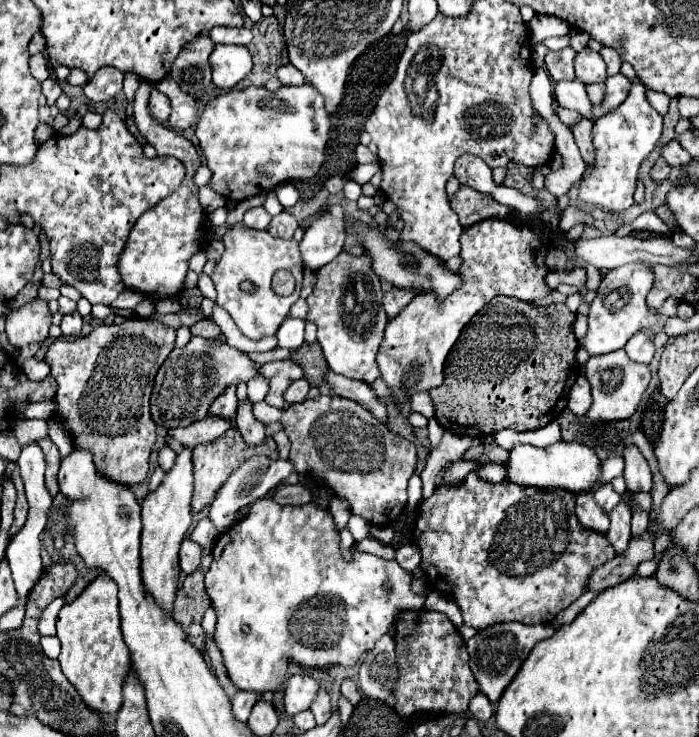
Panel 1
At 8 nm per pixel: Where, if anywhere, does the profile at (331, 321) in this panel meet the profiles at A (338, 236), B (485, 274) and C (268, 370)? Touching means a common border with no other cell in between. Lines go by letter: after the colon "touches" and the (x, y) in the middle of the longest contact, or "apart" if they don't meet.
A: touches (328, 262)
B: touches (379, 349)
C: apart

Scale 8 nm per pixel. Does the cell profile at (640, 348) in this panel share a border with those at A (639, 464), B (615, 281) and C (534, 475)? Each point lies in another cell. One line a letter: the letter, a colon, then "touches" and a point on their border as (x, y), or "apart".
A: apart
B: touches (633, 335)
C: apart

